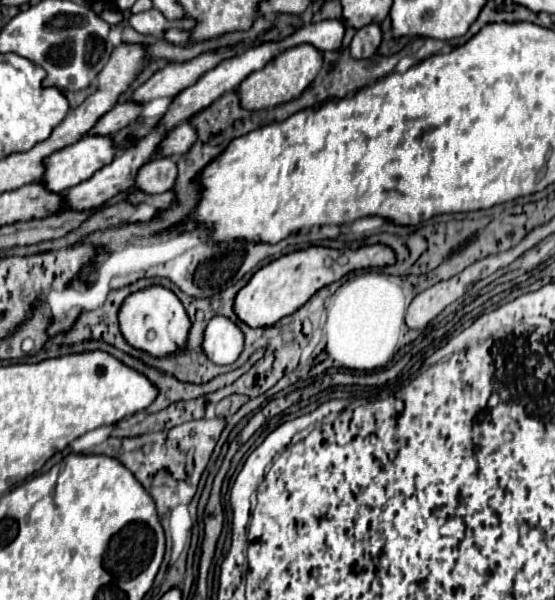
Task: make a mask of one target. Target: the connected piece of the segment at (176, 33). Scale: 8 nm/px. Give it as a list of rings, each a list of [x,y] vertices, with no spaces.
[[[175,24],[173,28],[169,28],[169,30],[163,32],[163,38],[165,38],[169,44],[179,44],[179,42],[187,42],[187,40],[189,40],[189,32],[181,30],[181,28]]]

